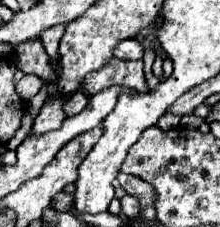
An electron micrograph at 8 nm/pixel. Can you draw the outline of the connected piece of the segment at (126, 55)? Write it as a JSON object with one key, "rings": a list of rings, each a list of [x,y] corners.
{"rings":[[[127,39],[115,47],[115,55],[121,59],[141,59],[143,57],[143,45],[137,39]]]}

